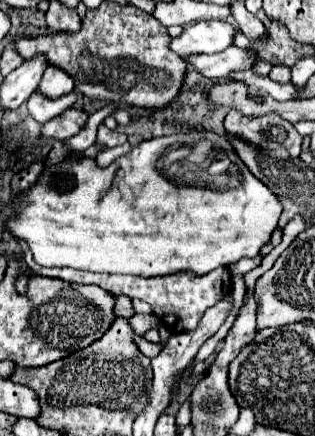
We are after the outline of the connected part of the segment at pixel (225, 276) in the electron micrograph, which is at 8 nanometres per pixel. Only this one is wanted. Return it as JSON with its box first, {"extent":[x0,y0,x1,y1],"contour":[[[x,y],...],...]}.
{"extent":[17,241,230,333],"contour":[[[17,241],[24,252],[24,260],[28,267],[42,277],[58,277],[70,283],[90,283],[90,285],[98,285],[104,291],[112,293],[112,295],[128,295],[128,297],[138,297],[142,301],[146,301],[148,305],[152,305],[154,315],[158,315],[170,329],[172,333],[180,333],[180,331],[192,331],[200,317],[204,315],[204,311],[208,307],[212,307],[214,303],[218,303],[220,299],[224,299],[226,291],[230,289],[230,271],[226,267],[220,267],[216,271],[210,271],[208,275],[192,275],[188,271],[178,271],[176,275],[162,275],[162,277],[134,277],[134,275],[110,275],[110,273],[88,273],[88,271],[78,271],[70,267],[65,268],[45,268],[36,265],[33,260],[32,253],[25,241]]]}

